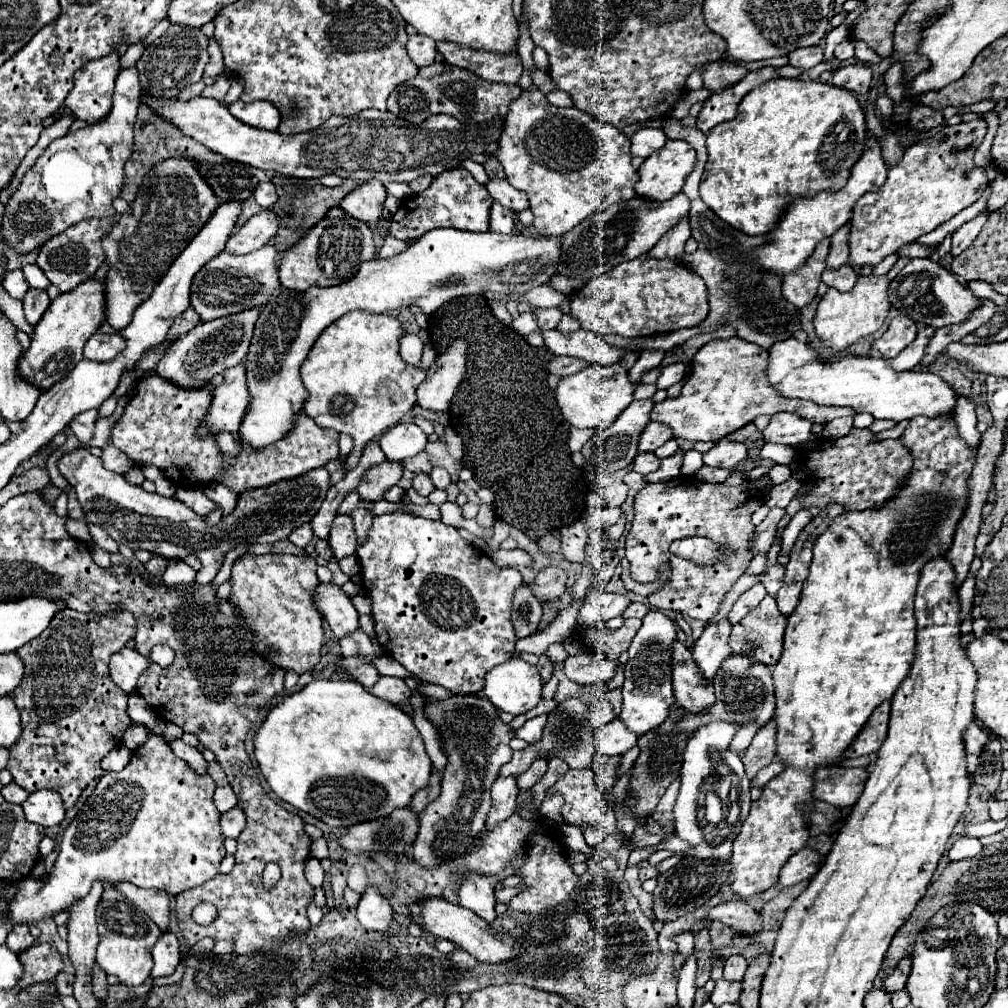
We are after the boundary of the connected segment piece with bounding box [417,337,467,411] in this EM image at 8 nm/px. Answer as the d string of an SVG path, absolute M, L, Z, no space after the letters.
M457 337L427 371L427 379L417 389L417 405L423 409L445 411L465 377L465 359L467 341Z

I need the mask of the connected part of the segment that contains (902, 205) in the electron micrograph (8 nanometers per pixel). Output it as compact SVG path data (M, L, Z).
M977 117L969 123L945 127L933 137L907 147L901 161L889 167L887 181L879 191L863 195L853 209L849 237L849 265L875 267L899 247L913 243L917 237L933 231L941 223L955 217L961 209L973 205L983 187L989 185L985 169L977 167L973 155L987 133L987 123Z

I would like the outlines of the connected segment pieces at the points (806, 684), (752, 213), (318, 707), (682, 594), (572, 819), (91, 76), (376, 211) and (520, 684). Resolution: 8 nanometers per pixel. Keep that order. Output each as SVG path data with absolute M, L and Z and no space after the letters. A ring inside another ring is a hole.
M953 413L951 417L935 419L915 417L899 439L913 455L913 467L907 477L907 485L903 485L903 493L899 493L891 505L883 505L885 509L843 511L831 521L815 541L813 561L809 577L803 583L799 607L787 619L783 653L773 669L777 699L777 757L787 765L787 769L763 787L761 799L753 803L743 829L733 843L731 877L735 879L731 889L739 897L751 897L775 885L779 869L791 855L805 847L809 833L807 815L801 813L801 807L813 801L811 791L815 767L839 761L843 749L851 745L873 709L891 699L899 683L909 675L915 655L913 597L919 573L931 557L939 557L939 553L949 549L953 541L955 525L961 521L967 507L967 481L971 477L977 451L959 437Z
M771 79L743 97L733 121L709 131L709 161L699 187L701 199L733 229L747 235L765 235L779 223L779 217L795 199L815 197L819 191L837 193L847 183L855 161L863 155L867 133L863 107L851 91L821 81Z
M317 679L317 681L307 683L301 691L297 691L297 693L285 697L283 701L279 701L269 711L263 725L257 729L253 745L255 745L255 759L259 763L259 769L265 777L265 781L269 783L269 787L277 793L277 797L291 803L295 809L301 809L301 811L317 817L319 821L323 821L331 827L351 827L351 825L357 825L357 823L363 823L363 821L385 817L397 807L407 807L411 803L411 797L429 783L429 775L431 775L431 759L425 753L423 739L421 739L417 727L413 725L413 721L409 717L403 717L403 711L399 711L397 705L387 703L383 699L377 699L363 685L359 685L357 681L347 681L347 679Z
M679 475L679 477L675 477L671 481L665 481L665 483L649 483L649 485L645 485L635 495L635 503L633 503L635 517L631 521L631 529L629 529L629 535L627 535L627 541L625 541L625 553L627 553L627 559L631 563L631 577L635 581L641 581L641 583L653 583L653 581L659 579L659 567L661 565L667 563L669 569L671 569L671 575L665 581L665 585L647 597L649 599L649 605L655 607L655 609L679 611L679 613L689 615L693 619L709 621L719 611L719 605L725 599L725 593L747 571L751 559L755 557L753 555L755 527L751 523L751 515L761 505L763 505L763 491L761 491L757 479L745 479L743 485L739 485L739 487L727 487L725 483L705 483L705 481L699 481L695 477L683 477L683 475ZM695 535L709 537L719 547L727 549L725 555L719 555L717 557L717 563L719 565L701 567L701 565L695 565L689 559L675 557L669 551L669 545L675 539L685 539L685 537L695 537Z
M569 769L553 787L549 787L547 793L559 793L563 797L565 803L561 807L561 817L565 823L575 827L593 825L607 835L615 831L615 811L597 787L591 769Z
M117 51L107 57L85 63L79 71L75 71L75 87L67 95L63 107L67 107L87 123L97 123L99 119L105 119L111 111L111 95L117 73Z
M367 181L367 185L357 187L353 193L349 193L341 201L341 209L355 217L357 221L363 221L367 225L375 225L381 219L381 209L385 201L385 187L379 181Z
M511 657L485 675L483 693L497 709L519 715L541 701L541 687L537 667L525 663L521 657Z

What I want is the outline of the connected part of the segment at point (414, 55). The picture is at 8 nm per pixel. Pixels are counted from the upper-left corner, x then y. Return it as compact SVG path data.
M413 35L409 37L409 43L407 43L407 53L409 57L413 59L413 63L417 67L427 67L435 61L435 55L437 55L437 49L435 49L435 41L429 39L427 35Z

